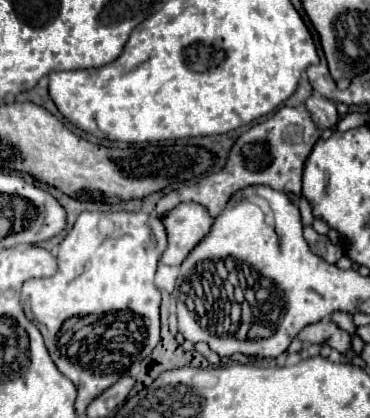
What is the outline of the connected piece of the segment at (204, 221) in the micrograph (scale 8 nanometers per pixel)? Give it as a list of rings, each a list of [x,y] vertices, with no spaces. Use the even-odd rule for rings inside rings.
[[[180,203],[176,205],[174,209],[170,209],[164,217],[162,217],[162,223],[164,223],[164,229],[168,233],[168,247],[166,251],[162,253],[160,257],[158,269],[160,265],[164,267],[178,267],[178,275],[180,272],[180,261],[184,261],[184,257],[208,235],[208,229],[212,227],[212,217],[208,217],[208,211],[202,207],[202,205],[196,205],[196,203]]]

